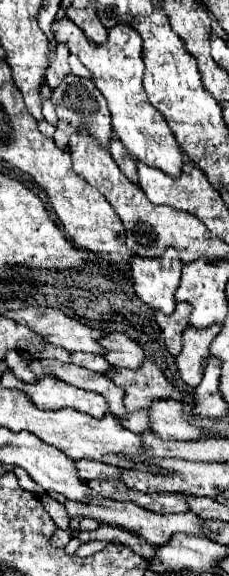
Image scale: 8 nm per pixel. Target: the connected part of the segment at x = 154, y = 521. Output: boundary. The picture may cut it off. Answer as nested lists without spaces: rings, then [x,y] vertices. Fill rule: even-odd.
[[[91,493],[89,495],[89,503],[81,503],[81,501],[71,501],[67,499],[65,501],[65,509],[67,509],[67,515],[69,519],[83,519],[83,517],[91,517],[103,525],[121,525],[121,529],[129,529],[129,533],[137,533],[139,537],[143,537],[149,545],[157,547],[157,545],[163,545],[171,539],[173,533],[203,533],[201,531],[201,523],[203,519],[197,517],[195,513],[187,511],[187,513],[179,513],[179,515],[161,515],[161,513],[153,513],[153,511],[147,511],[147,509],[141,509],[139,505],[135,503],[119,503],[119,501],[113,501],[113,499],[105,499],[105,497],[99,497],[97,493]]]

